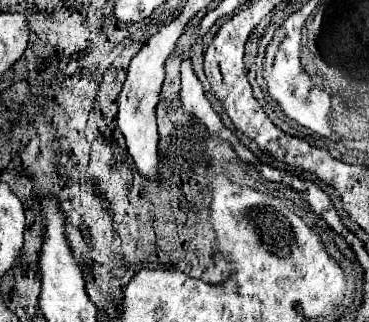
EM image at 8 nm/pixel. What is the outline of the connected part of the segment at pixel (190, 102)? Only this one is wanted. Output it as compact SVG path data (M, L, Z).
M185 58L181 64L181 100L183 100L183 108L191 116L195 116L201 124L205 124L211 134L221 132L221 128L223 128L221 116L211 108L211 104L205 96L205 90L193 72L191 58Z

